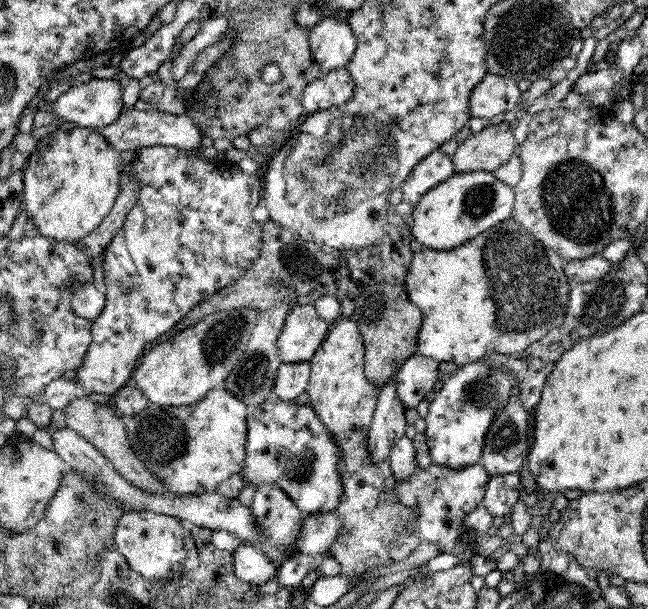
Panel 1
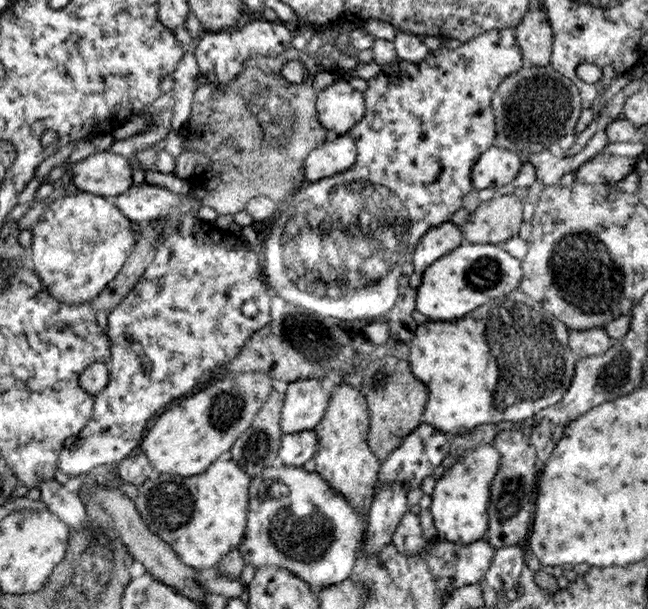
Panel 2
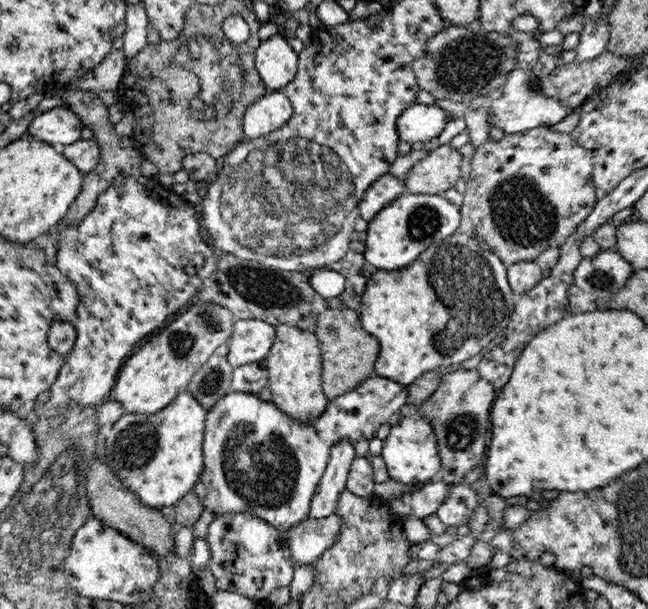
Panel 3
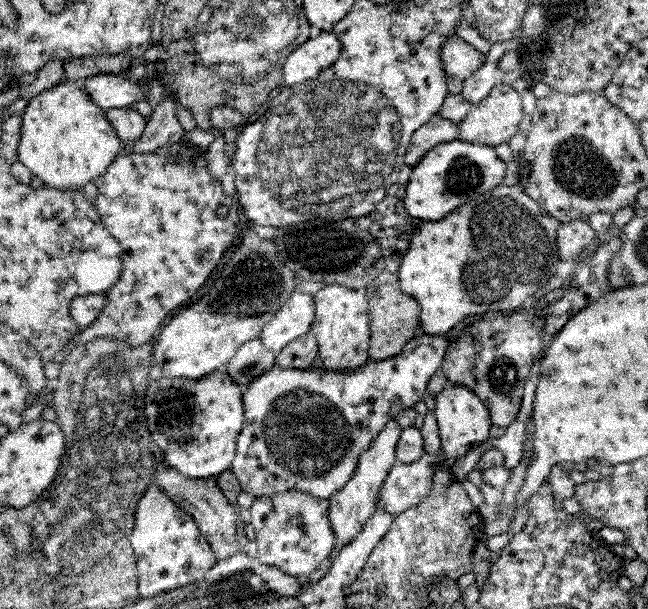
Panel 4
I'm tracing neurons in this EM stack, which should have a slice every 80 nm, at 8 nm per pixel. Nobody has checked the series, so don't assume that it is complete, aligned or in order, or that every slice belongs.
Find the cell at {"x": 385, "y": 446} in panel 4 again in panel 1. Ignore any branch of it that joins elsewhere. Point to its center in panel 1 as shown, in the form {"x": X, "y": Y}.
{"x": 388, "y": 426}

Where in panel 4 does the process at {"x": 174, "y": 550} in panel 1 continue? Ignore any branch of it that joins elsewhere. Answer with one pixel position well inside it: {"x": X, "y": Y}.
{"x": 172, "y": 553}

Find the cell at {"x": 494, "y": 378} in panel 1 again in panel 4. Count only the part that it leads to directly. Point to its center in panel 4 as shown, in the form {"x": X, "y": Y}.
{"x": 463, "y": 422}

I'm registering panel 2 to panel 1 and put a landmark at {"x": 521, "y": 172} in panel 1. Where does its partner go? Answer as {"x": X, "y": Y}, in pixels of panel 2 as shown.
{"x": 529, "y": 244}

